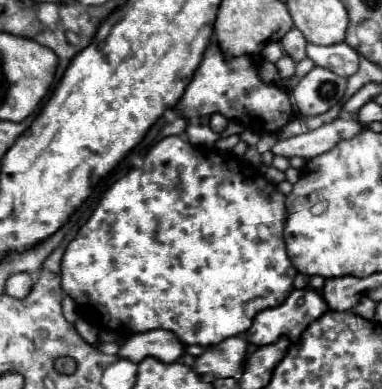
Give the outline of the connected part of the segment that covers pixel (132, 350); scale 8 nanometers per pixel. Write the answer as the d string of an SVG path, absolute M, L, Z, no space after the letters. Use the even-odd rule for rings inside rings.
M163 329L131 335L119 347L119 357L127 357L135 363L143 361L145 357L155 357L163 363L175 363L181 359L183 353L185 353L185 347L179 341L179 337L175 333L163 331Z

